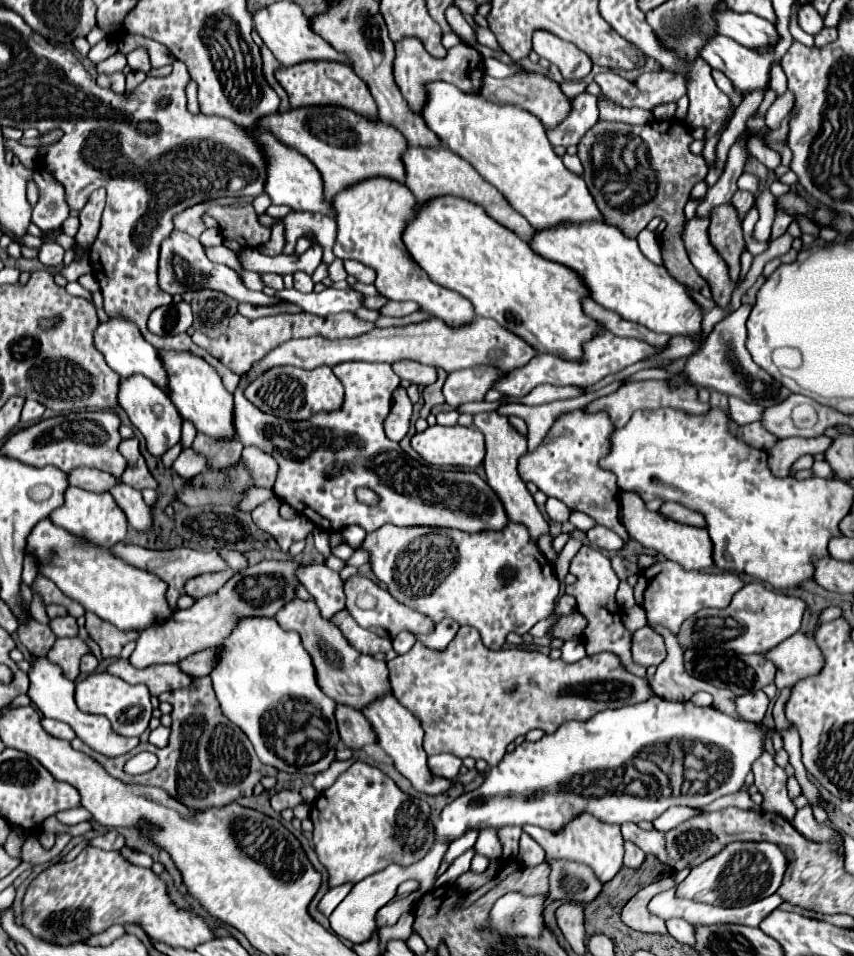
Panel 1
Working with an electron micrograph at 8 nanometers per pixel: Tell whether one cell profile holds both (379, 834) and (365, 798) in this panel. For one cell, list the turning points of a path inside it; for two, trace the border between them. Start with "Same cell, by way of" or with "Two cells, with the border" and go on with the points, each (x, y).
Same cell, by way of (370, 830)

